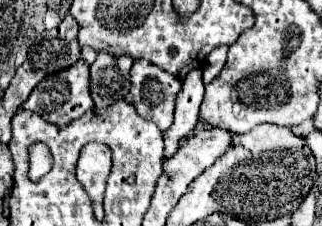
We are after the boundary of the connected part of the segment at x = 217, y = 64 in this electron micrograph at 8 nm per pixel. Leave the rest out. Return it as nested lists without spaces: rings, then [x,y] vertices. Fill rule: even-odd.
[[[220,45],[216,47],[208,57],[206,57],[206,67],[204,67],[204,83],[210,83],[224,67],[226,63],[226,51],[228,47],[226,45]]]

